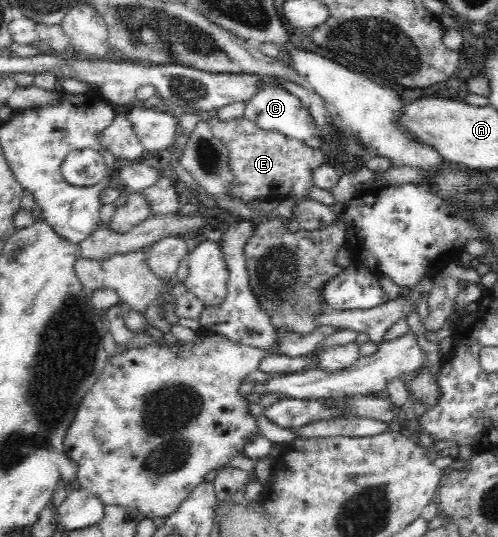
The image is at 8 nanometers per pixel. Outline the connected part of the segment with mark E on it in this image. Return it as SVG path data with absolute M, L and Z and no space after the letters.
M213 114L205 117L210 131L224 143L230 153L230 168L234 174L232 194L242 201L257 202L271 199L281 200L288 195L295 195L296 202L308 198L306 189L311 185L311 171L327 161L321 148L306 147L300 141L283 137L281 133L260 129L254 123L236 119L220 123Z

